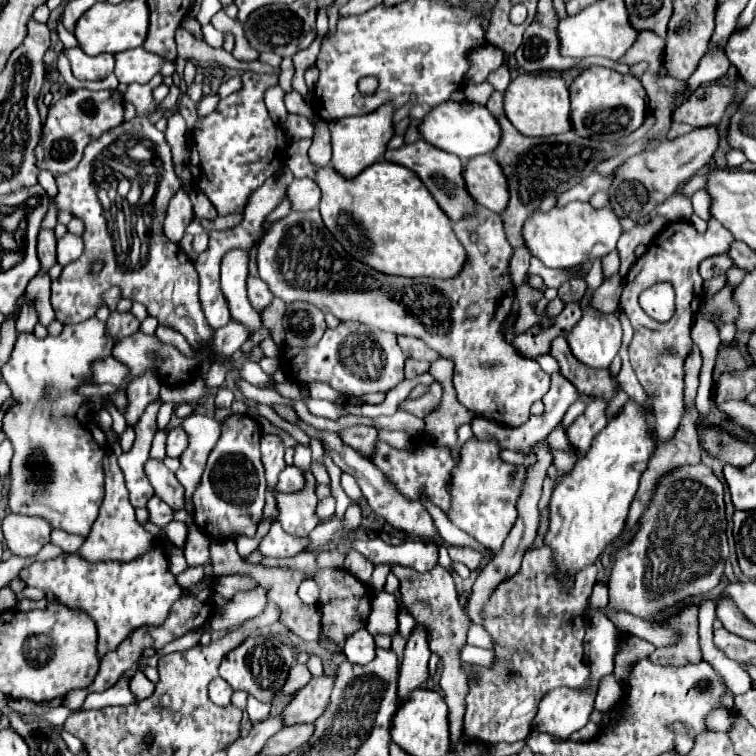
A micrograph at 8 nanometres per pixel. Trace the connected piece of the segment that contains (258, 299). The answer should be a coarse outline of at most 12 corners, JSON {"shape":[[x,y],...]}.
{"shape":[[248,276],[248,300],[258,312],[272,302],[268,284]]}

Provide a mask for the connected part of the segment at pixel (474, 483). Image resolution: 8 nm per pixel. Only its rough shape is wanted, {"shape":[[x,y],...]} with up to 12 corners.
{"shape":[[472,436],[450,480],[448,520],[500,550],[526,472]]}

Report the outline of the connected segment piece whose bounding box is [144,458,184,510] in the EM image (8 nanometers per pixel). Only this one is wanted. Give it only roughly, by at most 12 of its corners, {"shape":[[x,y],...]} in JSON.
{"shape":[[148,458],[146,476],[158,498],[182,508],[184,488],[162,464]]}

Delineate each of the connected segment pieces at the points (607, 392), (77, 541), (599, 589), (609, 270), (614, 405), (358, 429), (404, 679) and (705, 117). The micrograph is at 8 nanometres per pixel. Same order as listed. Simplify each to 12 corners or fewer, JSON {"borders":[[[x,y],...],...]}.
{"borders":[[[556,336],[550,356],[586,396],[606,398],[618,382],[608,370],[576,360],[566,336]],[[53,529],[50,543],[74,553],[84,538]],[[598,582],[590,596],[590,606],[608,604],[608,586]],[[616,252],[602,260],[604,278],[614,276],[620,268]],[[618,392],[608,400],[608,420],[616,416],[626,402],[628,394]],[[364,424],[344,428],[338,436],[344,444],[372,452],[376,428]],[[424,628],[408,638],[398,676],[398,702],[428,680]],[[718,82],[702,84],[672,120],[716,126],[734,90]]]}

